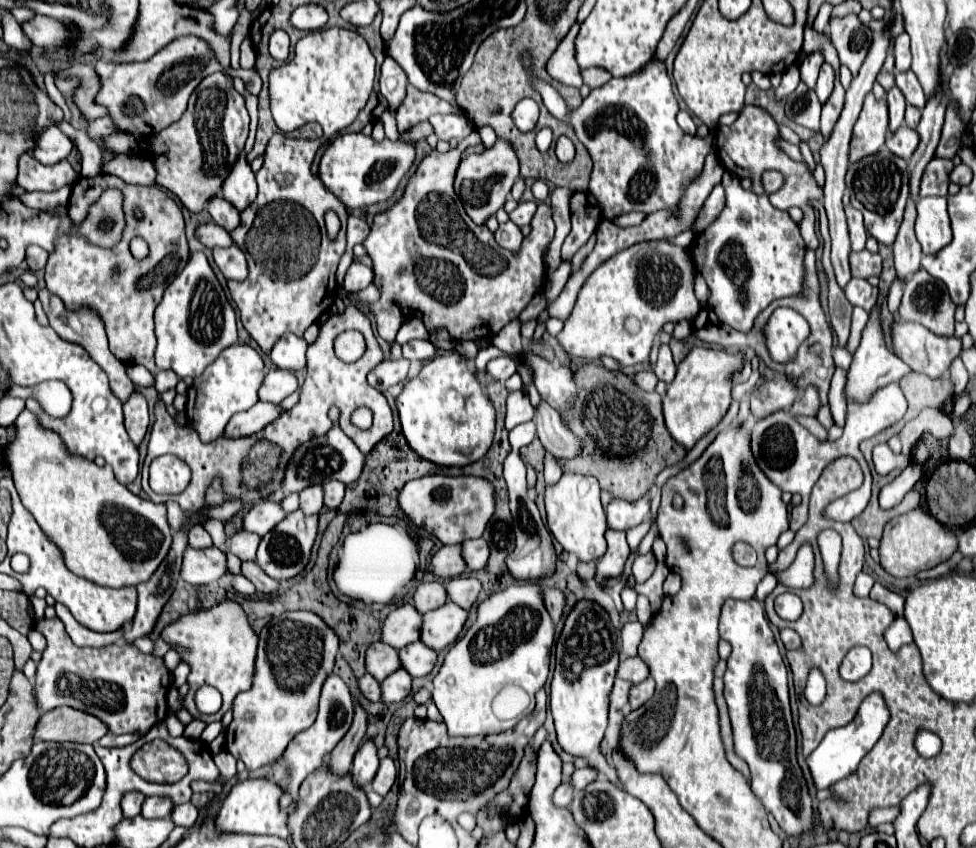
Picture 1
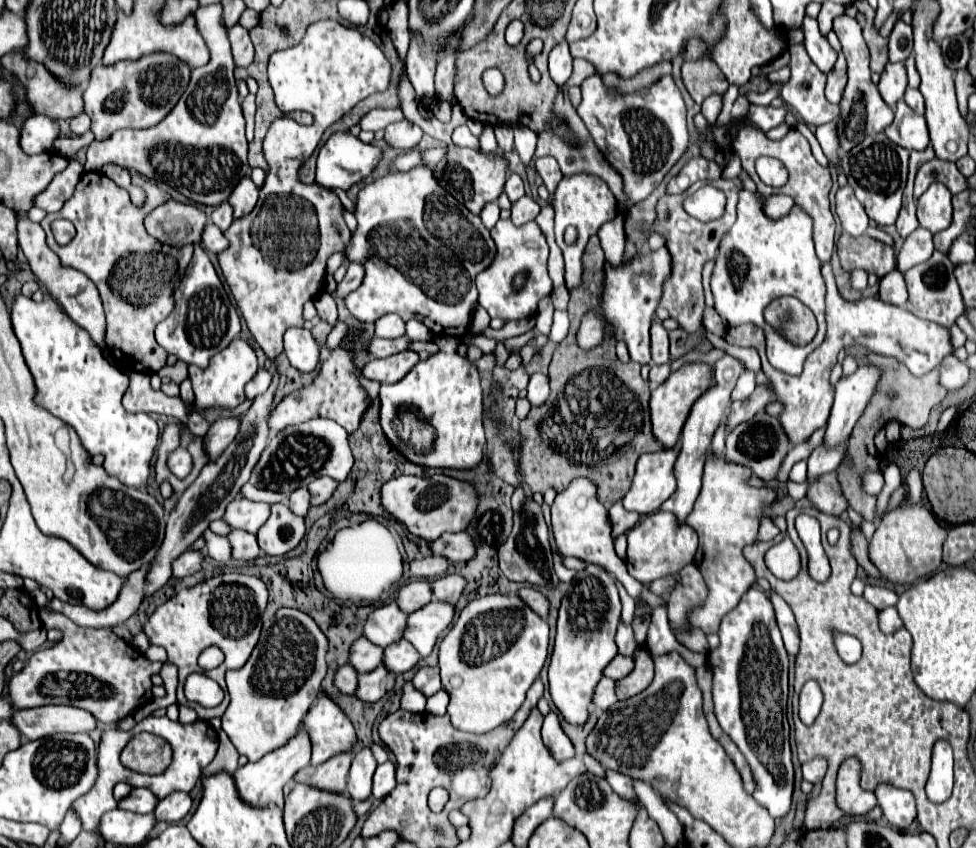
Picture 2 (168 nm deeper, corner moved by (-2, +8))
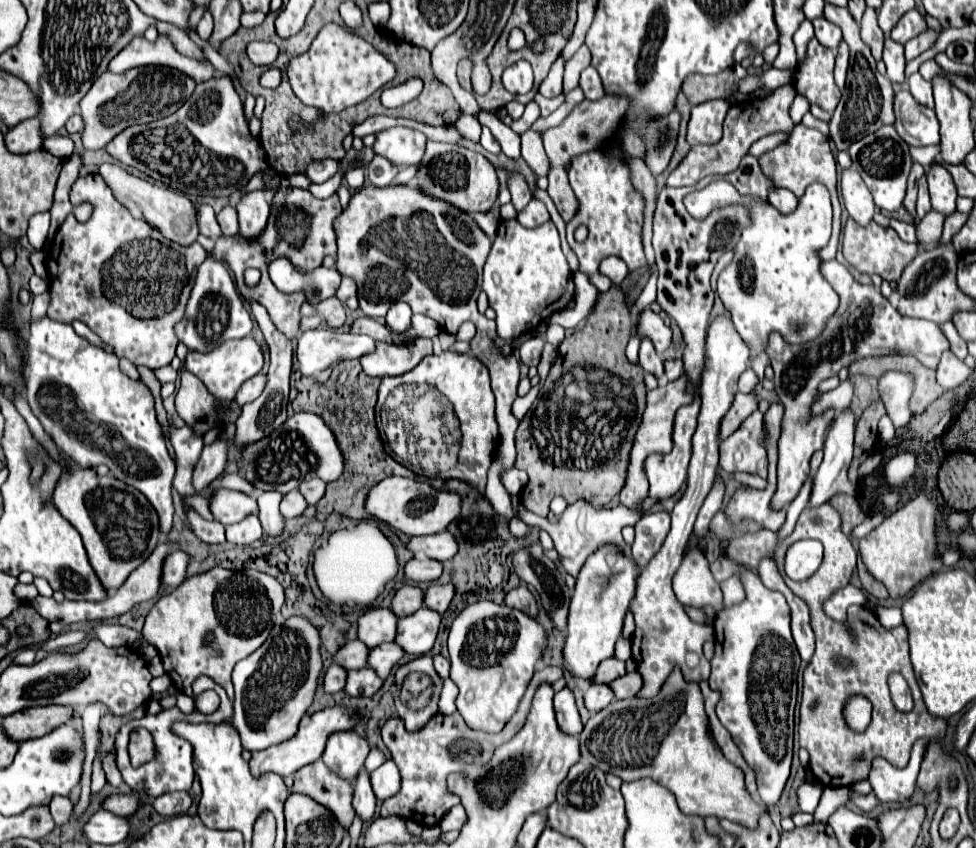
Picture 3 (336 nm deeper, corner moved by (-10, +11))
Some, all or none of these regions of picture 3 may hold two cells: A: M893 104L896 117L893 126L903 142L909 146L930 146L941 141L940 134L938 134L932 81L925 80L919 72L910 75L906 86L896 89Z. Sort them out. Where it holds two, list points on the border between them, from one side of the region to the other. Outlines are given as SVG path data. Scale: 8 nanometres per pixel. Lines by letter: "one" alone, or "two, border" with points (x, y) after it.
A: two, border (906, 86), (915, 99), (923, 105), (934, 109)

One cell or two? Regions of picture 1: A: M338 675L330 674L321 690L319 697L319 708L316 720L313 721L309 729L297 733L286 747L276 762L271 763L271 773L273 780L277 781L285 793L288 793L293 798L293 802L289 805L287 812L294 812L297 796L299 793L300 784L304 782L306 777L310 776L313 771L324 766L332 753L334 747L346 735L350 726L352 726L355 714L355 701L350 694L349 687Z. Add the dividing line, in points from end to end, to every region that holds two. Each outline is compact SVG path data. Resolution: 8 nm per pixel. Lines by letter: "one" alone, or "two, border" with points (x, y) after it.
A: one

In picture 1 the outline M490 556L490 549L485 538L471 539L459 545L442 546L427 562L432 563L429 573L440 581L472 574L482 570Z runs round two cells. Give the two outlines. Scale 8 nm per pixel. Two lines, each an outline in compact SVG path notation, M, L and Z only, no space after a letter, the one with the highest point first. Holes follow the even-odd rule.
M485 538L471 539L462 542L461 552L468 573L472 574L475 571L482 570L490 556L490 549Z
M461 544L442 546L427 562L432 563L432 570L429 569L429 573L440 581L447 581L450 578L468 573L466 562L464 562L461 552Z

